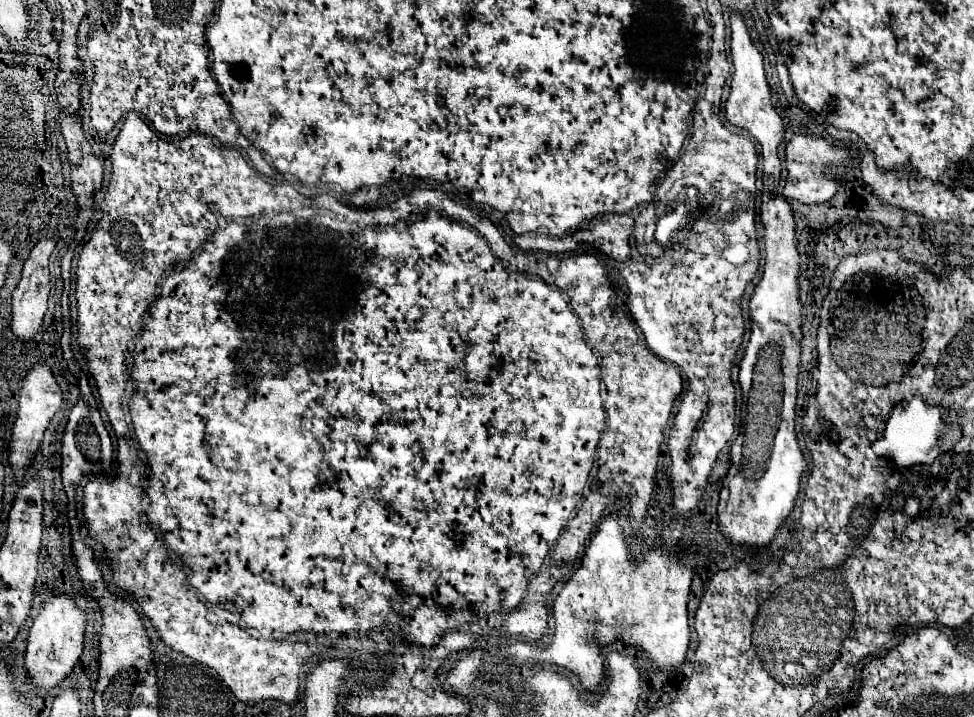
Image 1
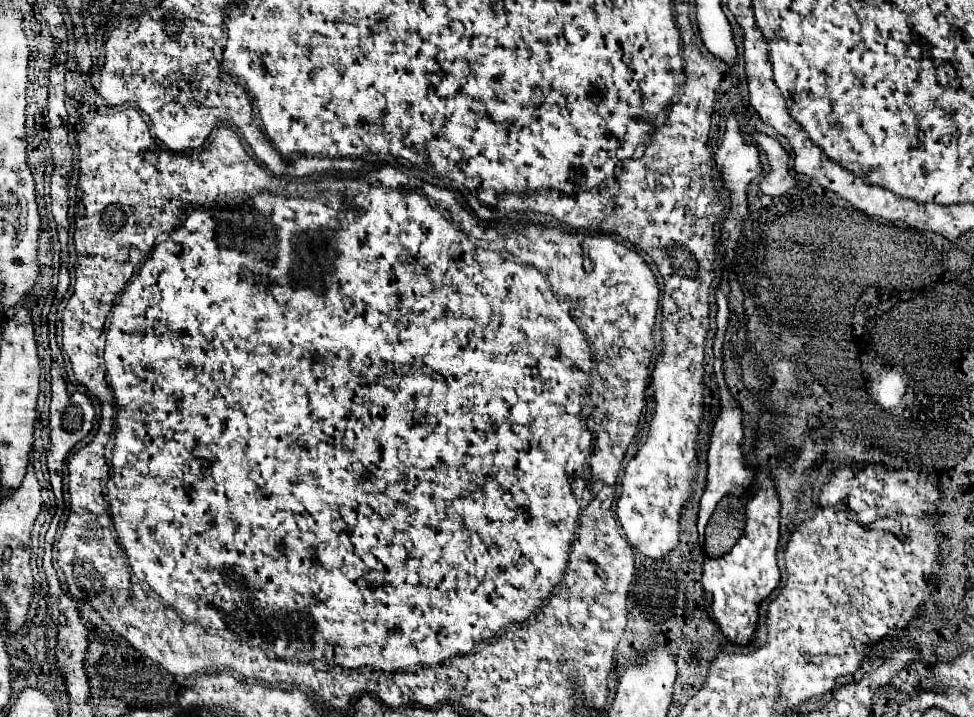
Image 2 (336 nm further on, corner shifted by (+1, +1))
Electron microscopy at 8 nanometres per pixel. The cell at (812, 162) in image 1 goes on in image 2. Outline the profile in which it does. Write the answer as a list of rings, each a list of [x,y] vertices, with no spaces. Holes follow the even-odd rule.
[[[753,133],[753,141],[765,151],[769,161],[769,173],[759,181],[759,189],[765,195],[783,195],[793,185],[795,179],[789,175],[789,155],[783,149],[783,145],[763,133]]]

